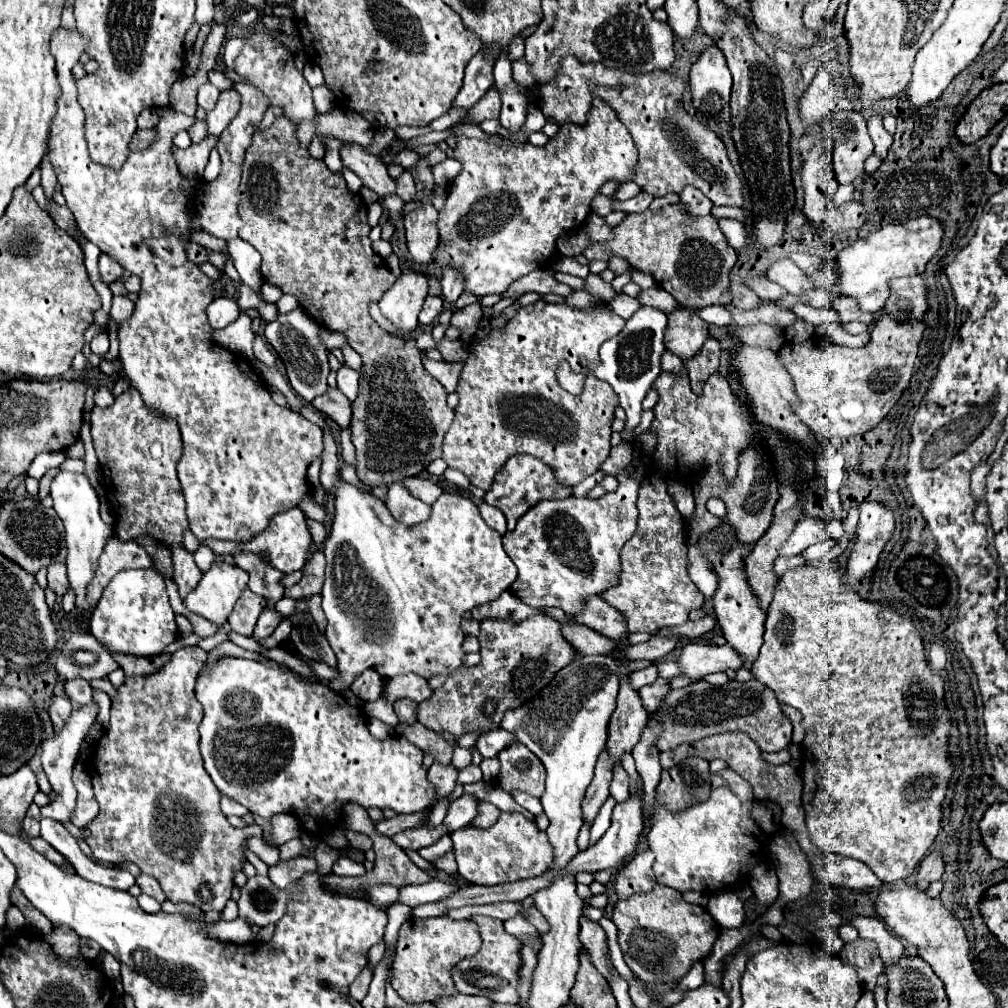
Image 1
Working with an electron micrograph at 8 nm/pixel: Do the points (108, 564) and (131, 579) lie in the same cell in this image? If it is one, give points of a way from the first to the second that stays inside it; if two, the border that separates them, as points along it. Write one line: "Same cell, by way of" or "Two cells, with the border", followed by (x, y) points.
Two cells, with the border (90, 609), (93, 609), (97, 602), (100, 602), (107, 584), (119, 572), (130, 569), (154, 568)

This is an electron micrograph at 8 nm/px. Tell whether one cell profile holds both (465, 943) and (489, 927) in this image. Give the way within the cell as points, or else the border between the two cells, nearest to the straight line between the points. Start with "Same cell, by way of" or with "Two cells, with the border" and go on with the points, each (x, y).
Two cells, with the border (458, 993), (457, 988), (455, 988), (452, 971), (461, 960), (474, 956), (482, 949), (482, 938), (478, 931), (478, 924), (472, 921), (472, 918)

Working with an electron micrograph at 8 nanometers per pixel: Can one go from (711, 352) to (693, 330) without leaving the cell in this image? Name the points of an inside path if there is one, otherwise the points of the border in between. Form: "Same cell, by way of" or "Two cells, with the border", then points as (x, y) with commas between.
Two cells, with the border (684, 361), (688, 359), (693, 359), (701, 351), (702, 345), (710, 337)

